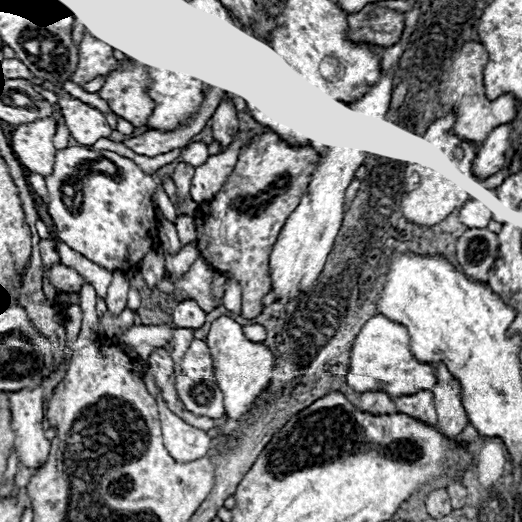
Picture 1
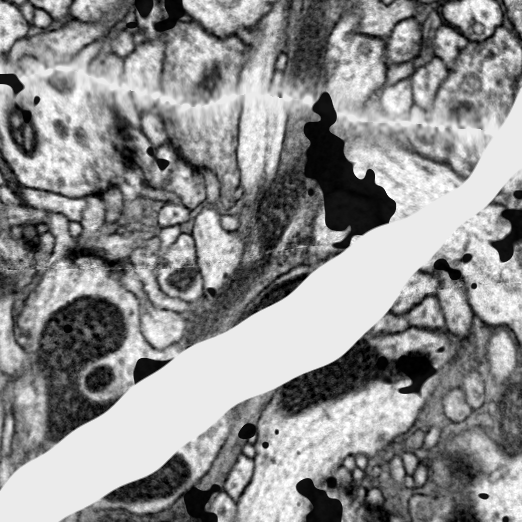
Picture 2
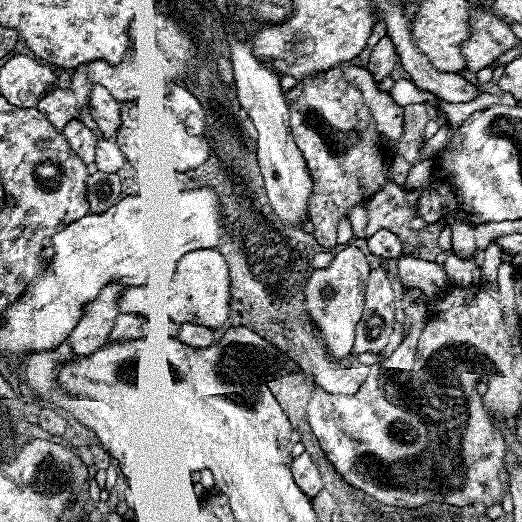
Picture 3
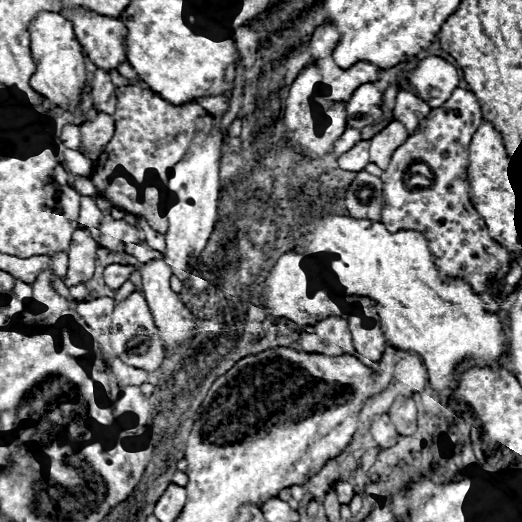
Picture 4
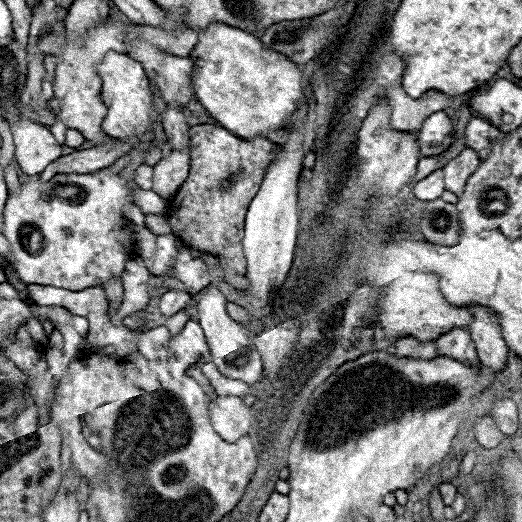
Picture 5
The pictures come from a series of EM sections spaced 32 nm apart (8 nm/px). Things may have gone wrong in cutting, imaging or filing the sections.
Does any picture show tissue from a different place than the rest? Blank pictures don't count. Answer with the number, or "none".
none

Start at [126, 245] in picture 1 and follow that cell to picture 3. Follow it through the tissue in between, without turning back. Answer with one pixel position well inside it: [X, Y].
[489, 178]

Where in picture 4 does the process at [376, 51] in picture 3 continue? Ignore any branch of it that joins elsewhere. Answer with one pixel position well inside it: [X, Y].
[103, 89]

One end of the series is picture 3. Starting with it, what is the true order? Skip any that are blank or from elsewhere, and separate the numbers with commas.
3, 1, 2, 5, 4

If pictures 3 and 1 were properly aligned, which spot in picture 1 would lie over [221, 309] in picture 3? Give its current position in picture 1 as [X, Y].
[352, 375]

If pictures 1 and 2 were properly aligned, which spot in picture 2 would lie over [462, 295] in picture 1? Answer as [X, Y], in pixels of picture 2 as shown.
[422, 171]

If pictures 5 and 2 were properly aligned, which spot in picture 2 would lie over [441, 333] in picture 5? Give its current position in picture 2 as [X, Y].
[414, 303]

